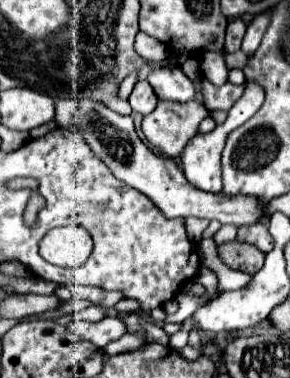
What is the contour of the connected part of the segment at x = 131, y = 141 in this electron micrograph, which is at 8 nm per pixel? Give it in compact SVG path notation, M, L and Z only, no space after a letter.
M59 99L55 101L55 121L65 129L81 131L93 153L99 155L99 159L111 169L111 173L119 181L127 183L129 187L151 199L165 217L199 217L209 221L217 219L219 223L231 223L237 227L253 225L263 217L257 199L229 199L225 197L225 193L209 195L205 191L197 191L193 185L189 185L183 171L173 159L157 157L151 149L145 147L145 143L135 133L131 117L123 117L111 111L99 101Z

